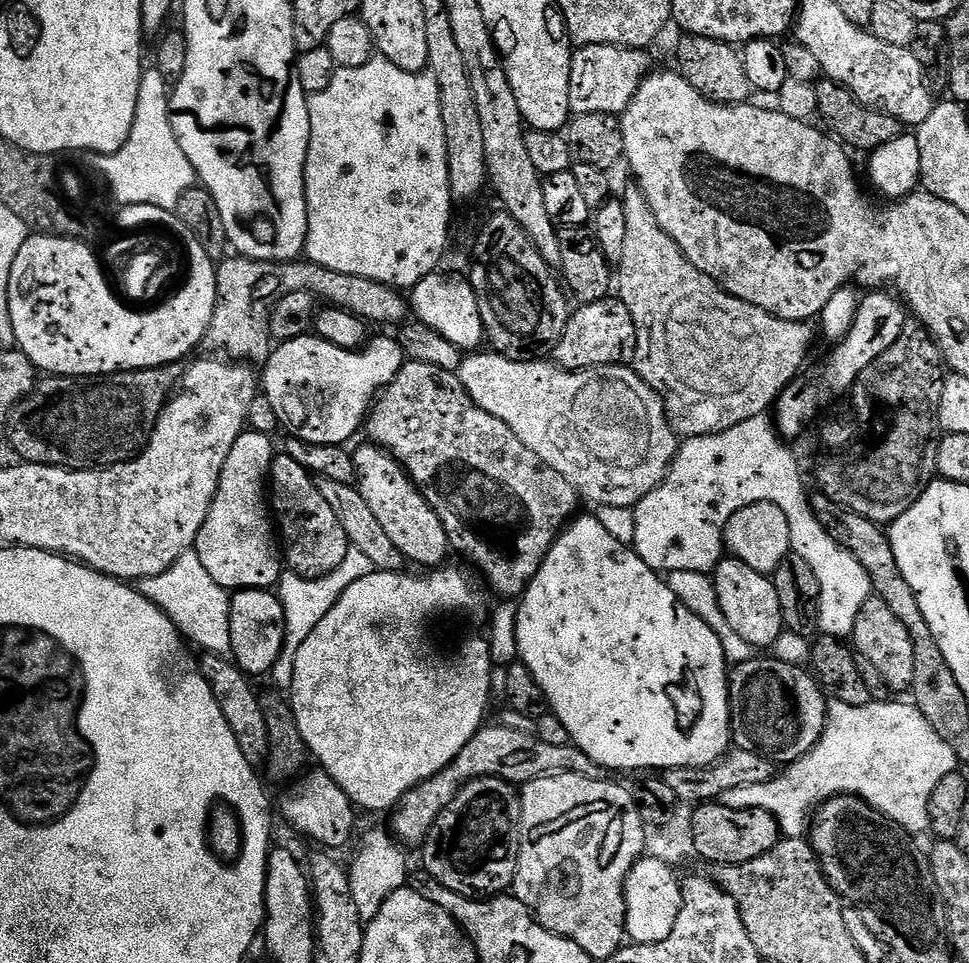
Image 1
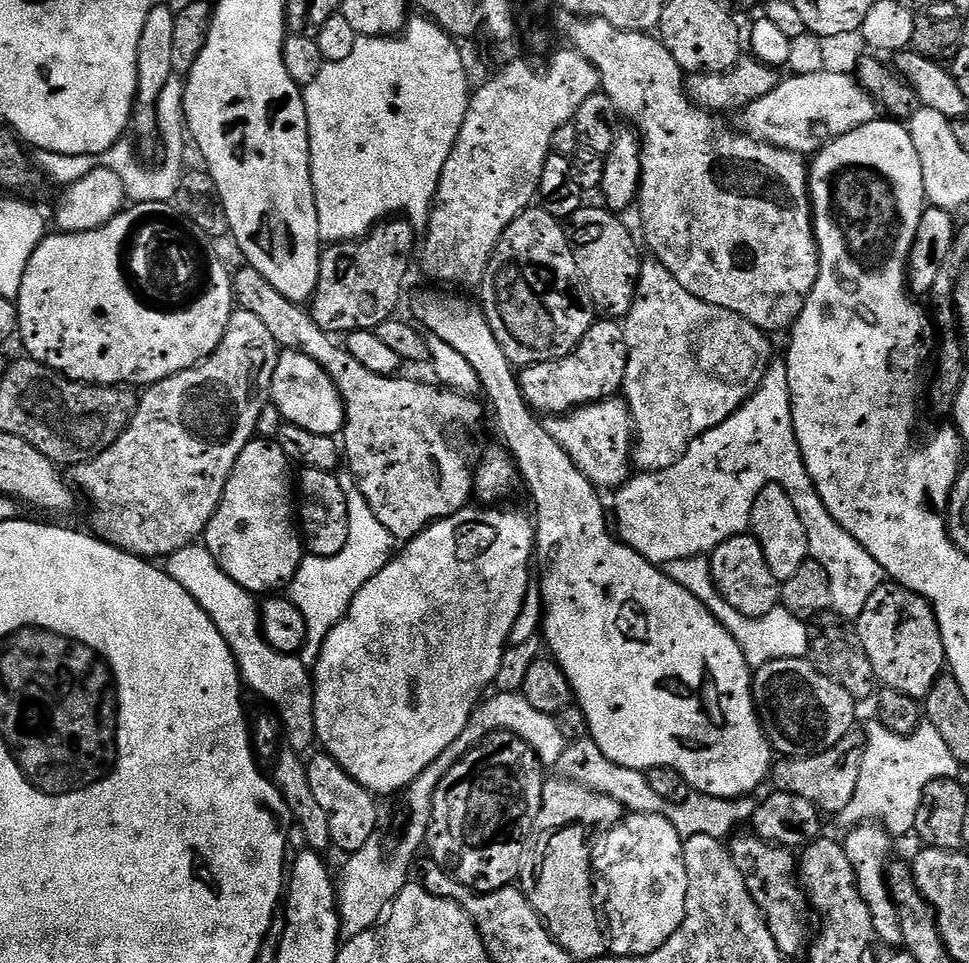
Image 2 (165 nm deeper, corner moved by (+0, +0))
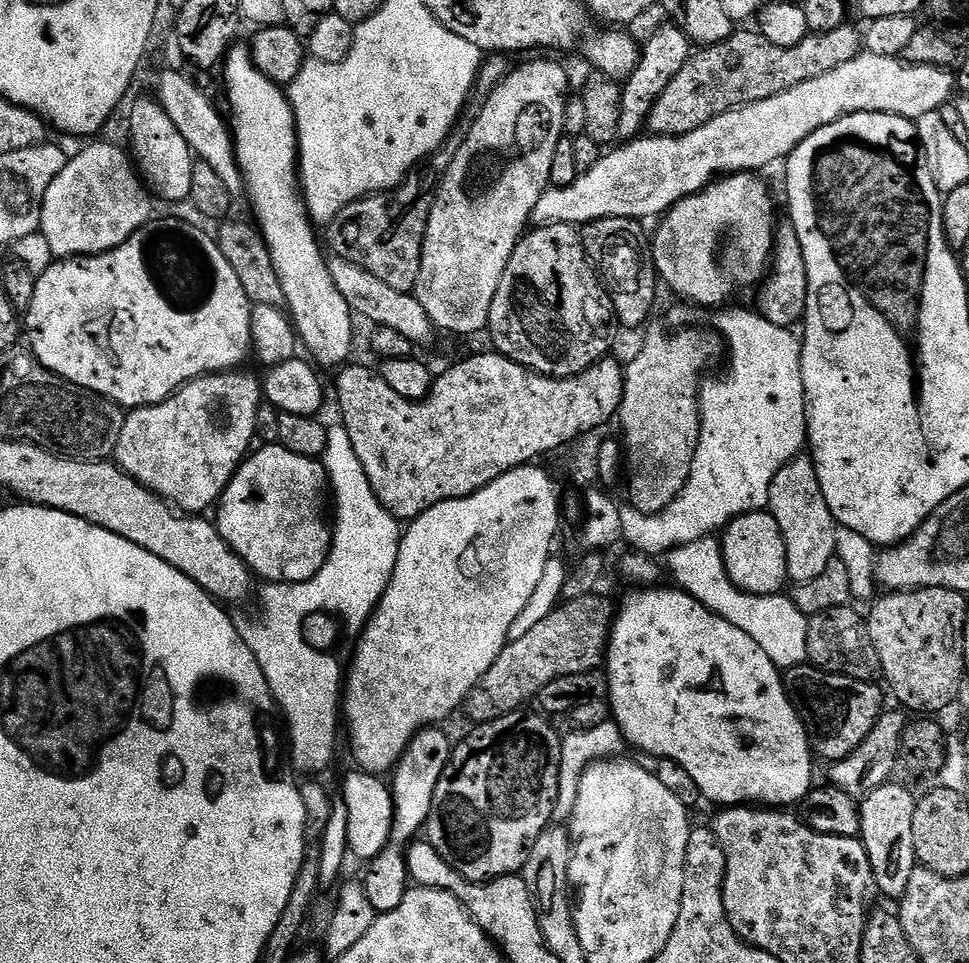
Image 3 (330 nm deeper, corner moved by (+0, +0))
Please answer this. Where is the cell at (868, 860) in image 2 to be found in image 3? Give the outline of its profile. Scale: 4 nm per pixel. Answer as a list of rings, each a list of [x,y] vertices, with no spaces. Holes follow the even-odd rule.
[[[897,782],[878,786],[868,796],[859,801],[860,834],[858,839],[864,844],[866,854],[870,854],[870,866],[874,870],[879,895],[899,898],[906,894],[910,874],[918,866],[914,850],[914,810],[917,797],[908,788]]]

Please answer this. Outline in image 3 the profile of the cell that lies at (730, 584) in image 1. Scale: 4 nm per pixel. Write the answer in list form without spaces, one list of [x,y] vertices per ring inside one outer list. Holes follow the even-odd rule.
[[[761,510],[734,517],[723,529],[720,549],[726,574],[730,574],[730,582],[734,582],[738,590],[755,596],[779,596],[785,591],[789,583],[786,542],[771,512]]]

